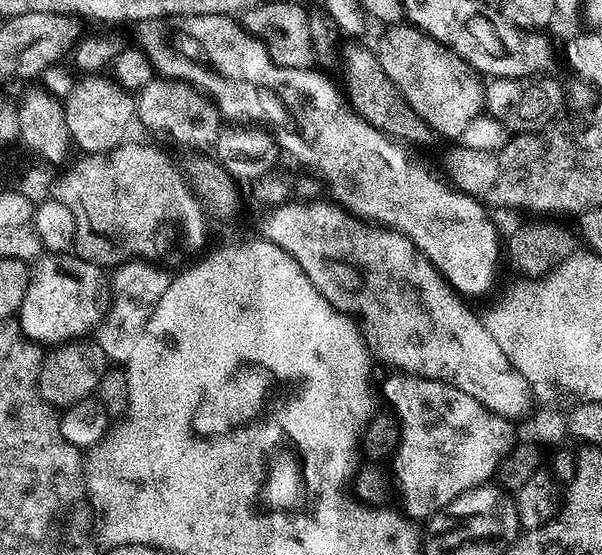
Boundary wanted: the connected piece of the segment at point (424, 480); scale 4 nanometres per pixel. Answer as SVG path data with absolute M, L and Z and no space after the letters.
M392 374L396 376L390 376L388 377L384 382L384 396L386 399L388 399L387 406L399 419L401 423L401 436L400 436L400 446L398 449L396 449L394 453L394 461L396 460L396 470L394 469L394 478L395 481L398 483L398 490L400 486L400 496L402 499L404 499L404 506L402 505L403 511L407 513L409 517L412 518L412 520L416 522L424 522L427 521L429 518L436 515L437 512L441 512L441 510L444 509L444 507L447 506L450 502L454 502L454 498L458 498L462 495L466 490L470 490L471 488L477 488L480 484L486 484L489 483L497 475L498 469L500 464L504 461L505 456L508 455L509 452L512 451L514 447L514 439L512 440L512 428L513 425L509 423L509 421L505 420L503 416L499 416L498 414L494 414L492 411L489 410L486 406L482 406L482 402L478 402L474 398L470 398L470 394L462 394L462 390L458 390L454 387L453 384L443 384L442 382L438 382L437 380L421 380L419 376L410 376L407 374Z

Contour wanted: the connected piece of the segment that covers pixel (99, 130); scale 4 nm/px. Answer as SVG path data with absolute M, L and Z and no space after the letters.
M84 74L73 88L62 97L66 126L72 135L73 145L84 154L110 152L125 143L128 127L136 120L136 102L133 93L117 84L111 75Z

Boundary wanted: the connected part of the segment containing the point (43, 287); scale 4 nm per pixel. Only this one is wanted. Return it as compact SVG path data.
M44 254L35 261L30 286L18 313L25 336L42 346L55 346L85 337L101 323L100 272L92 263L79 254Z

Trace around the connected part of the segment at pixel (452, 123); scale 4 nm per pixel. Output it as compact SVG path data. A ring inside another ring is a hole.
M401 22L389 24L383 31L380 41L374 44L374 51L378 62L382 62L382 70L386 70L386 78L398 86L402 98L406 98L409 106L425 120L437 137L462 135L479 118L480 112L482 116L485 111L485 81L461 56L454 54L454 50L442 46L442 42L430 38L420 28Z

